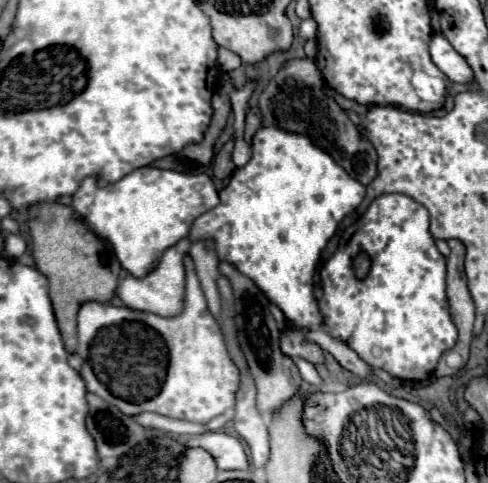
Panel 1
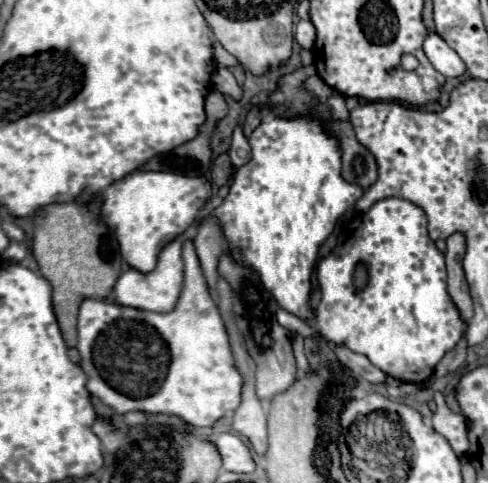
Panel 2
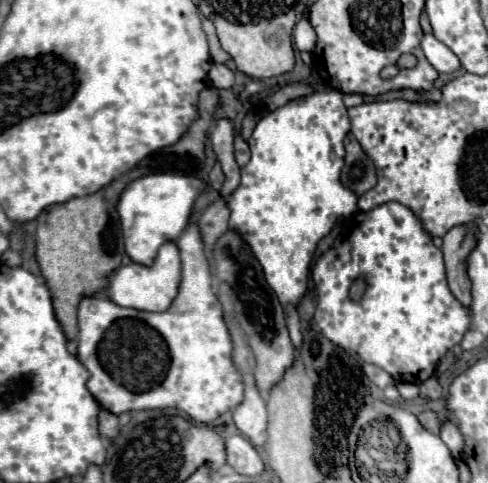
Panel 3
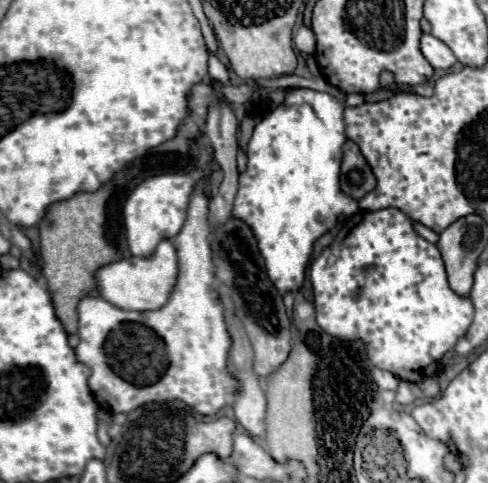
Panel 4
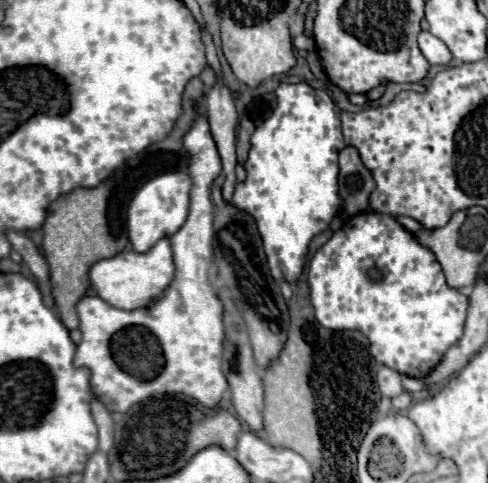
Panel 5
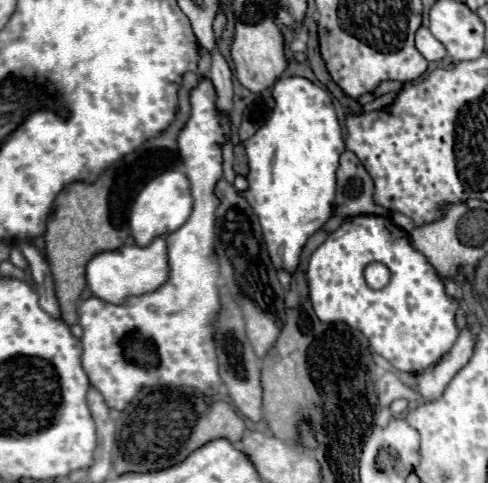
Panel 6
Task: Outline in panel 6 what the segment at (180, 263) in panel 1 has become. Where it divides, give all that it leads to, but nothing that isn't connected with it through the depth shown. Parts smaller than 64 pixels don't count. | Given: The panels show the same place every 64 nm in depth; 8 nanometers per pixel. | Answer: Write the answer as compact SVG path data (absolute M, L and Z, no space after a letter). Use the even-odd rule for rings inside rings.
M156 238L150 246L122 246L114 252L94 256L86 266L86 280L92 294L110 304L126 304L130 296L142 296L158 290L170 276L168 248L164 238Z

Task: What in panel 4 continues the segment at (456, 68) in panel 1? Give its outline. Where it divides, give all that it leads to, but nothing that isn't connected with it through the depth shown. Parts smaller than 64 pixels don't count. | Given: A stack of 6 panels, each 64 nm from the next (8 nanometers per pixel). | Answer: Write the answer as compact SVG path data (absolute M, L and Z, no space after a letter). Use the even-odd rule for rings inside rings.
M422 34L420 48L422 48L422 54L426 56L426 60L438 70L448 70L458 62L456 56L452 54L452 50L444 42L434 38L432 34Z

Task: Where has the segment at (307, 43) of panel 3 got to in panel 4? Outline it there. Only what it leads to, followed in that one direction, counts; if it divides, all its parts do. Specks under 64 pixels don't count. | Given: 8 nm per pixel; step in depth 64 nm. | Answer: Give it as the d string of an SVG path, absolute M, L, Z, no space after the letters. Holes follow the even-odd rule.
M302 24L302 26L298 28L298 32L294 34L294 44L296 44L296 48L298 48L300 52L312 54L314 48L316 48L316 36L314 36L312 28L308 28L308 26Z

